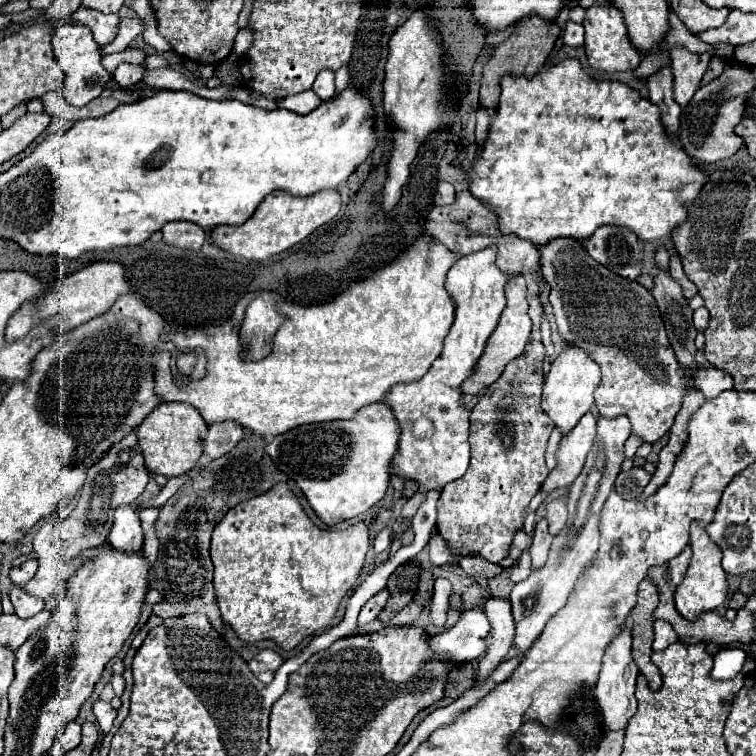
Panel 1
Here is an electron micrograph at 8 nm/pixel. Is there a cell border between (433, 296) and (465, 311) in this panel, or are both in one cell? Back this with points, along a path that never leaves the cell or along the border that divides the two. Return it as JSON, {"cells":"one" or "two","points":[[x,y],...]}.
{"cells":"two","points":[[436,358],[440,356],[444,345],[444,338],[448,335],[455,320],[456,303],[446,290],[445,283],[447,273],[460,256]]}

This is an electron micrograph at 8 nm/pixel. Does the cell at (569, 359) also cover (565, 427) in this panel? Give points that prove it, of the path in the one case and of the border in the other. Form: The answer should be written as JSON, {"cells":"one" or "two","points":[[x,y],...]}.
{"cells":"one","points":[[566,393]]}

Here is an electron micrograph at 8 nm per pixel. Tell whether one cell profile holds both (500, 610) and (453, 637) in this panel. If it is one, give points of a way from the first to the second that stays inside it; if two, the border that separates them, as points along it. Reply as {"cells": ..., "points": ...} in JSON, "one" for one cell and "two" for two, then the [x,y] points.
{"cells":"two","points":[[484,656],[488,651],[487,639],[491,637],[492,633],[492,625],[490,620],[488,620],[488,615],[486,614],[485,607]]}

